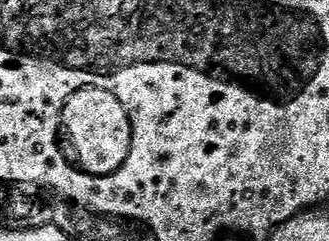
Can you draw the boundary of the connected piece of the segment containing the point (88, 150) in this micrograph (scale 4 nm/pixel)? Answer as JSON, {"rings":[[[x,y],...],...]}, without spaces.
{"rings":[[[79,89],[75,92],[61,113],[61,128],[67,134],[69,144],[75,154],[78,169],[87,168],[91,172],[109,172],[122,163],[125,152],[131,148],[130,117],[115,94],[106,89]]]}

